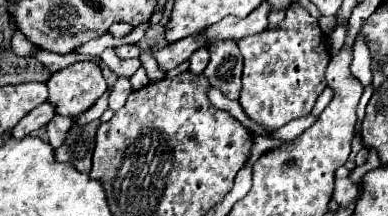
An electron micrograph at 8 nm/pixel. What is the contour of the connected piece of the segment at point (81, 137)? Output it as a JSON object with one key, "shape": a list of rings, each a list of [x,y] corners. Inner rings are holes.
{"shape":[[[91,121],[87,125],[77,125],[67,131],[67,137],[61,147],[55,149],[55,159],[61,163],[73,165],[79,173],[89,173],[91,171],[91,155],[95,147],[95,135],[97,127],[101,121]]]}

